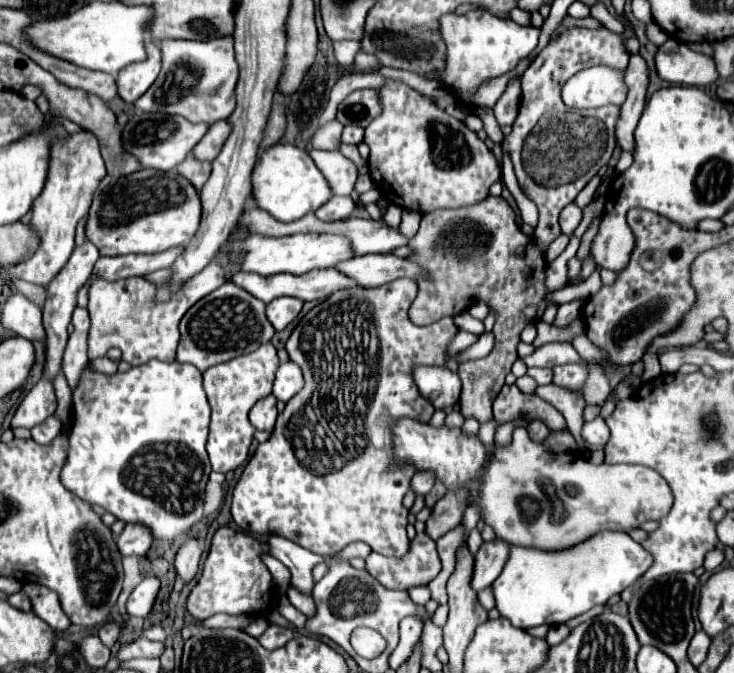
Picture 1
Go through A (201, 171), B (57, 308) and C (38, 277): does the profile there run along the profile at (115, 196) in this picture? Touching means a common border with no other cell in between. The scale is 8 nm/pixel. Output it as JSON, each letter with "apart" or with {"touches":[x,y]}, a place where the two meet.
{"A":{"touches":[187,180]},"B":{"touches":[95,246]},"C":{"touches":[90,205]}}

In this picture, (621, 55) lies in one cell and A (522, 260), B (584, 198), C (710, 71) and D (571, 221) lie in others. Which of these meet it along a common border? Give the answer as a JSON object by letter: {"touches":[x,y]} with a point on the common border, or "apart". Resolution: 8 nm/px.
{"A":{"touches":[537,245]},"B":{"touches":[584,186]},"C":"apart","D":{"touches":[560,215]}}

